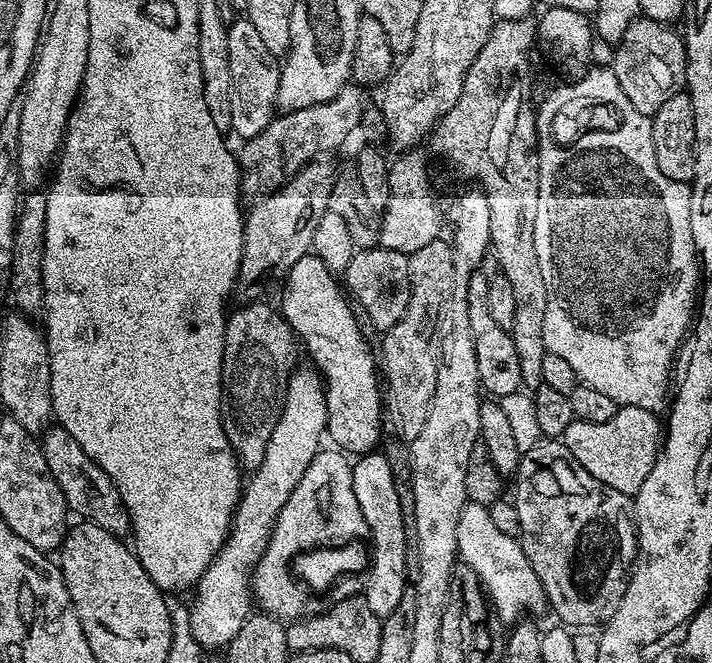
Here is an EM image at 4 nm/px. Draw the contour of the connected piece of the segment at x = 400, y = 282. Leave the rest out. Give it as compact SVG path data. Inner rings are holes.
M379 246L359 249L354 258L350 258L350 266L346 266L342 280L351 299L359 308L366 310L366 314L370 314L370 325L373 329L393 328L402 318L402 314L406 314L406 306L410 302L410 270L405 253Z

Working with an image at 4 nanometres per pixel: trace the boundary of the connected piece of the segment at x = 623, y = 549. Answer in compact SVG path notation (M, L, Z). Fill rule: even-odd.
M548 438L520 458L516 467L516 496L518 522L522 522L520 545L534 570L538 582L544 587L547 607L557 616L561 625L575 630L582 626L603 626L618 610L628 589L628 577L636 559L636 526L630 515L629 497L618 490L600 484L594 474L582 470L564 443Z

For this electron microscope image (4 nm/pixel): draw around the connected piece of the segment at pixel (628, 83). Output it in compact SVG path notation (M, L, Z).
M638 18L630 22L630 30L626 30L619 44L615 45L613 52L616 53L612 56L610 67L631 105L643 116L650 118L658 110L658 106L663 106L670 98L674 98L674 94L685 91L688 59L683 35L676 30L667 24Z

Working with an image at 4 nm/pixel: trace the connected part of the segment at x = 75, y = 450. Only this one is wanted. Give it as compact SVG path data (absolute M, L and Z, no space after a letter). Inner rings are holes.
M52 426L39 437L39 441L42 454L46 458L46 466L50 466L50 474L54 474L54 482L58 482L62 490L69 513L76 515L77 512L81 521L102 526L102 530L115 536L127 537L132 519L120 502L115 482L106 474L106 470L102 470L102 466L91 460L86 450L82 450L82 446L78 446L74 434L70 434L65 428Z

